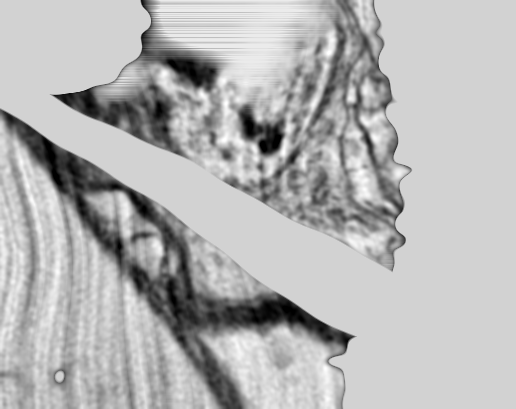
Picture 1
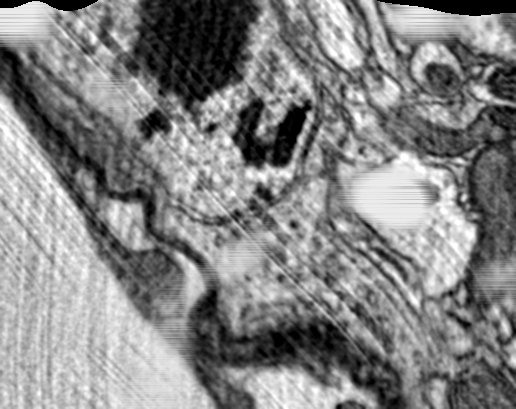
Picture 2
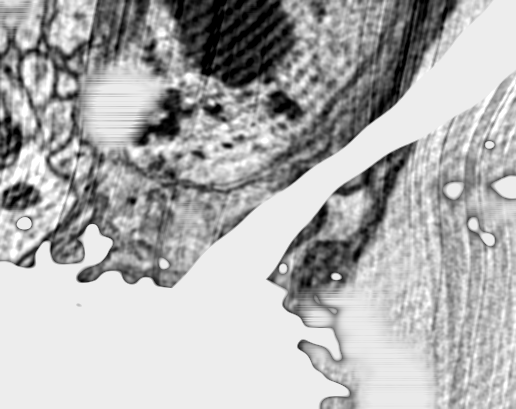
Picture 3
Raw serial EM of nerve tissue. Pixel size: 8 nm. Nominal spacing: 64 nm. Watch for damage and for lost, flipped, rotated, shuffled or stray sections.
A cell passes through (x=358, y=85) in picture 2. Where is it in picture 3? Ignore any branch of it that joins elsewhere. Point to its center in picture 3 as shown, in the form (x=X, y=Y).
(x=67, y=82)

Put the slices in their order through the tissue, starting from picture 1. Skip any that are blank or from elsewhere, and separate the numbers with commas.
1, 3, 2

